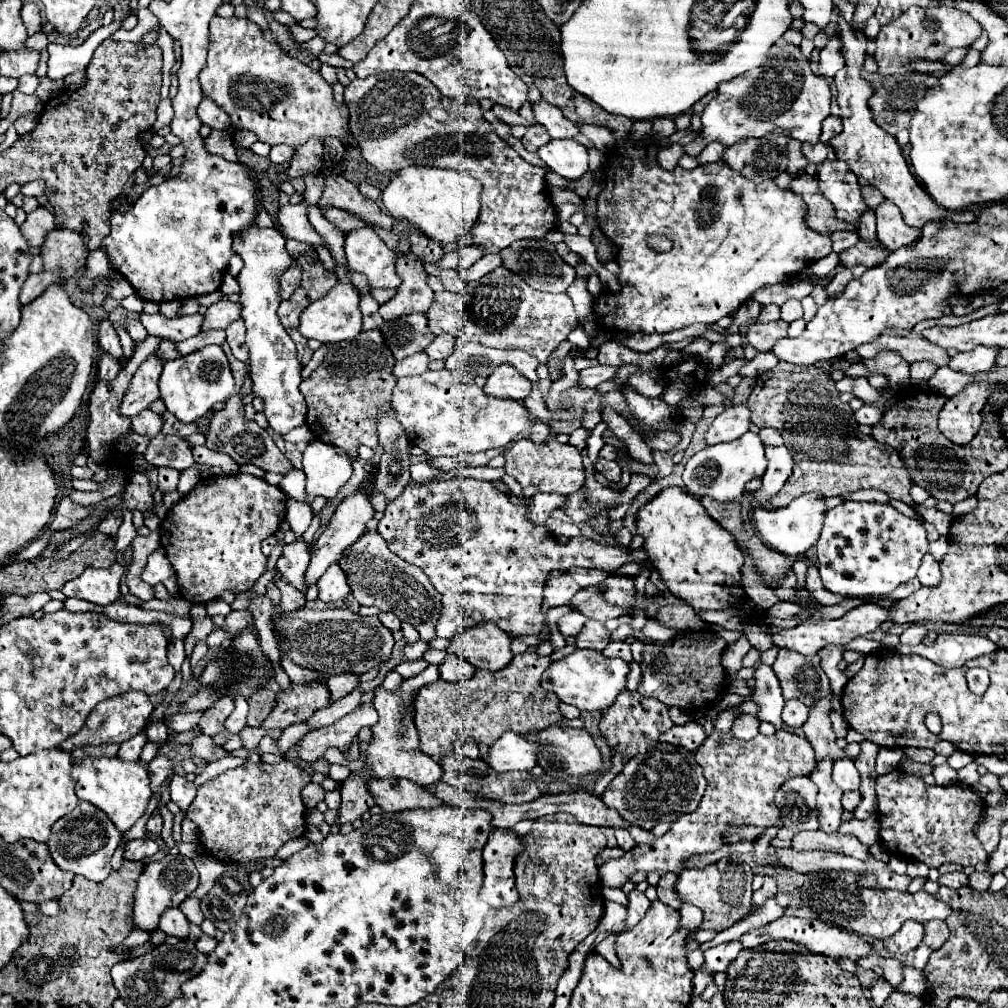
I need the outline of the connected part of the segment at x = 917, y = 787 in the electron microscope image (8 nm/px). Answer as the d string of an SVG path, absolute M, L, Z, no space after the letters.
M901 769L877 777L877 805L883 847L895 855L917 859L929 867L943 863L977 865L989 855L979 845L973 827L983 817L983 799L973 787L955 783L947 787L927 787L923 779L903 773Z

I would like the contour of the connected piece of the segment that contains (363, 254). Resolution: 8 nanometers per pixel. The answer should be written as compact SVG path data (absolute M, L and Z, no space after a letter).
M371 227L355 229L345 235L345 255L351 271L367 277L371 289L397 289L395 253L379 239Z

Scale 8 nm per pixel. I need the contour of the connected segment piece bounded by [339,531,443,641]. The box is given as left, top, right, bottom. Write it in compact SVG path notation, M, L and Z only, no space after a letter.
M367 531L349 549L345 549L339 565L343 567L351 593L359 605L375 605L381 611L395 613L401 621L409 621L419 631L423 641L433 641L437 637L435 625L443 611L441 593L435 593L429 577L419 567L391 553L377 531Z

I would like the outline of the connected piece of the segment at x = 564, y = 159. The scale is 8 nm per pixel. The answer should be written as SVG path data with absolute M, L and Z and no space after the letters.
M573 139L549 141L537 153L561 177L579 179L587 171L587 149Z

